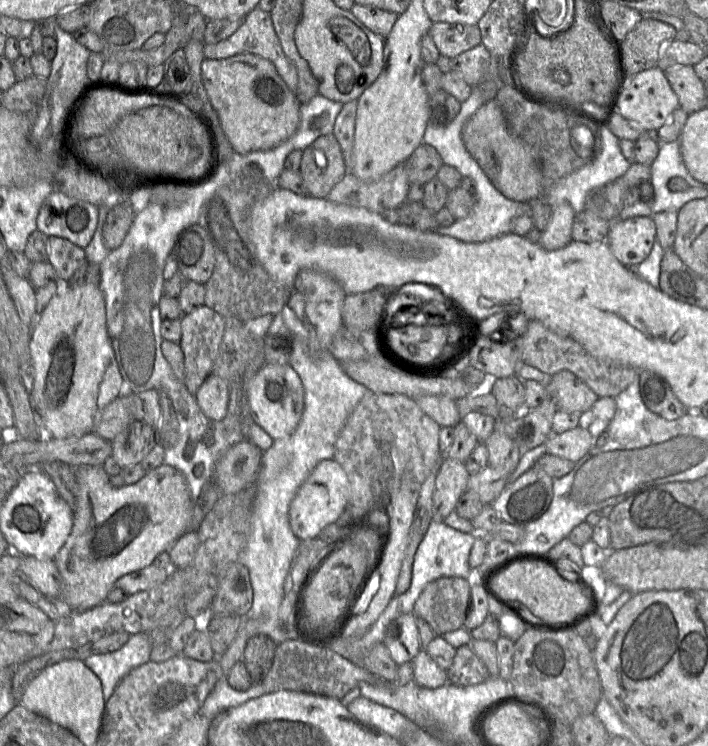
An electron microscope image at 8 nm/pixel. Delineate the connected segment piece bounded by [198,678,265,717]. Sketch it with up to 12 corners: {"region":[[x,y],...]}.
{"region":[[220,679],[198,714],[211,717],[265,695],[262,684],[236,691]]}

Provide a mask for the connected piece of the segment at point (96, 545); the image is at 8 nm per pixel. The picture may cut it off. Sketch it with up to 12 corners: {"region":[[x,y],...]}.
{"region":[[74,468],[71,532],[54,557],[74,611],[106,602],[189,527],[183,474],[115,488]]}

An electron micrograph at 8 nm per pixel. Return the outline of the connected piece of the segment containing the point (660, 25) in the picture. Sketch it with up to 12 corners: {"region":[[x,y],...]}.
{"region":[[641,20],[622,41],[630,77],[656,66],[677,38],[673,26]]}

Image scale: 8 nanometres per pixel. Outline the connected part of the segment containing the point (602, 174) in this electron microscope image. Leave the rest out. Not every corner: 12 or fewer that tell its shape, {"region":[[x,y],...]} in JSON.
{"region":[[599,127],[602,150],[590,164],[540,197],[576,214],[593,192],[623,176],[631,163],[619,139]]}

